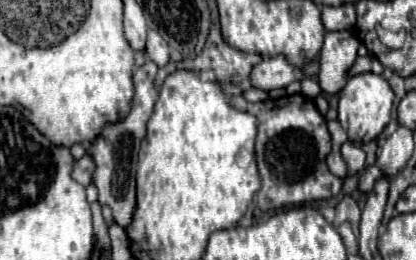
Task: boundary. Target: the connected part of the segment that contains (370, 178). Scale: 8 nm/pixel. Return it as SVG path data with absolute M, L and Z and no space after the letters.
M376 164L367 166L363 175L359 176L358 189L364 193L370 192L380 175L381 171Z

